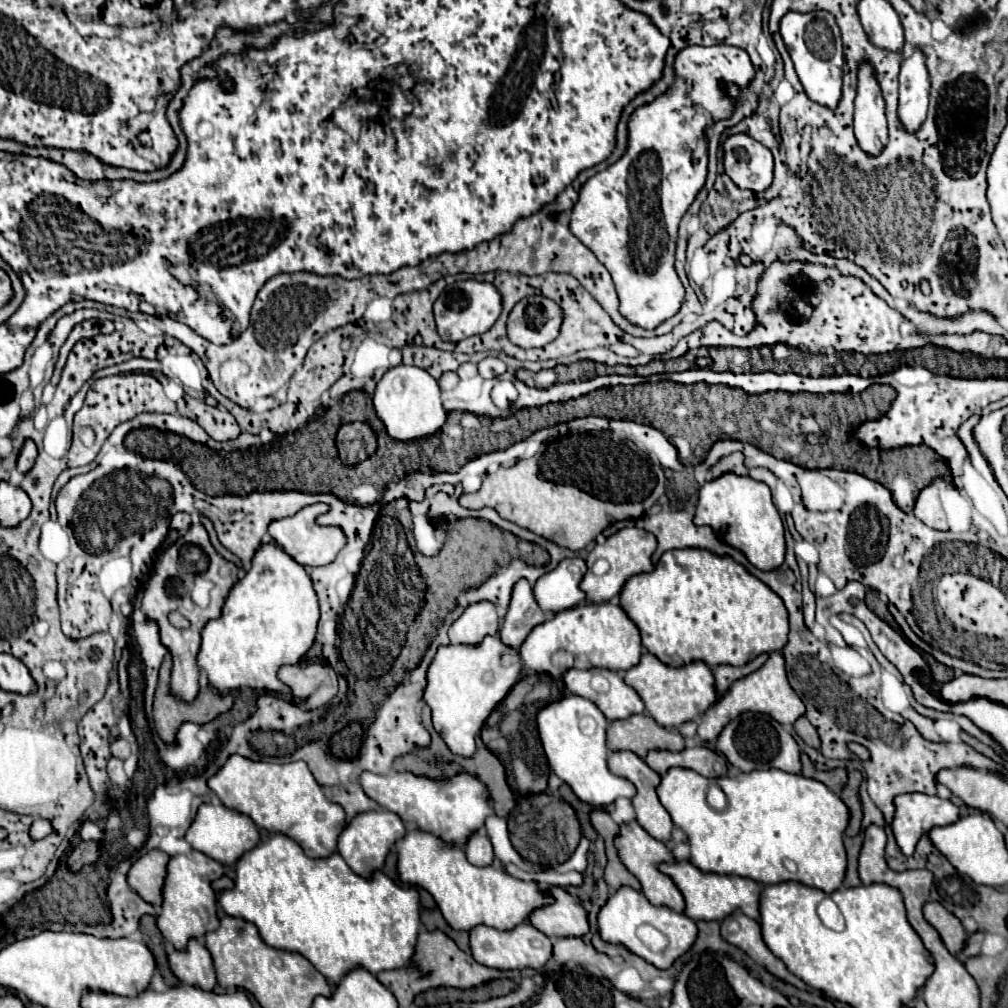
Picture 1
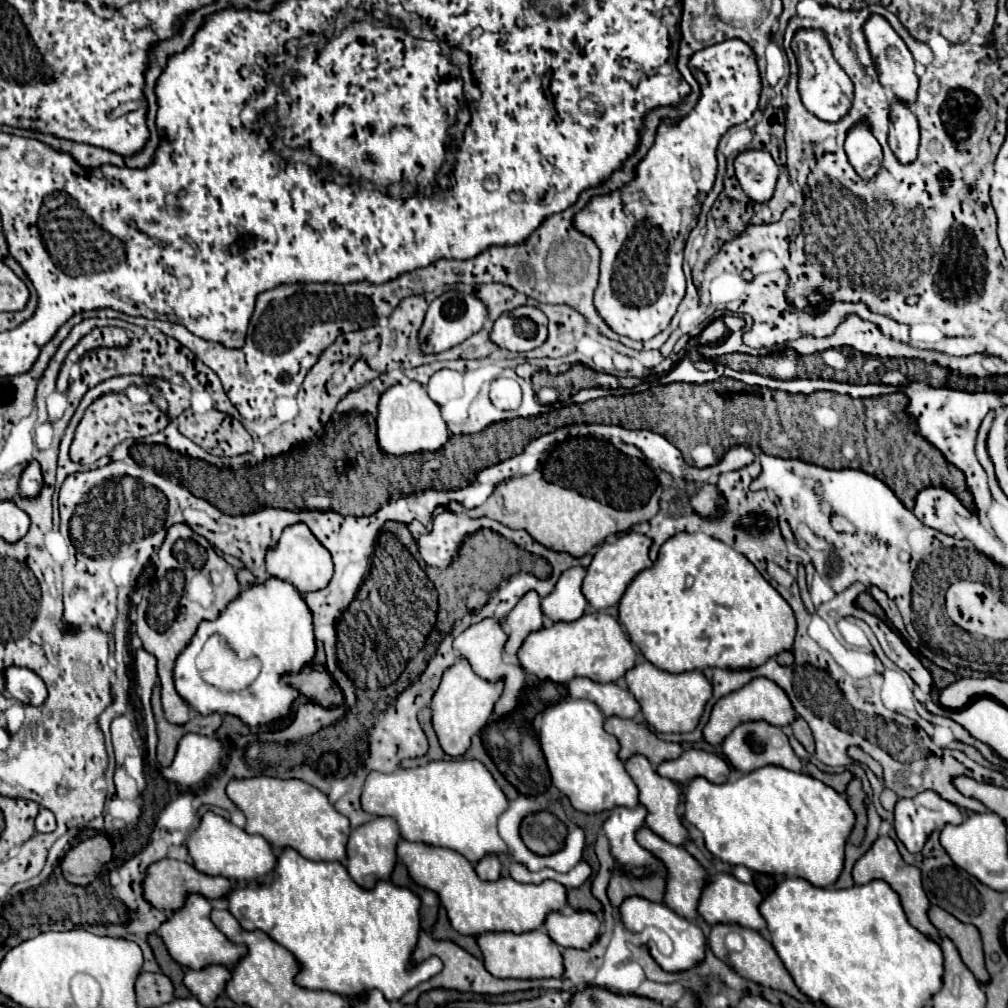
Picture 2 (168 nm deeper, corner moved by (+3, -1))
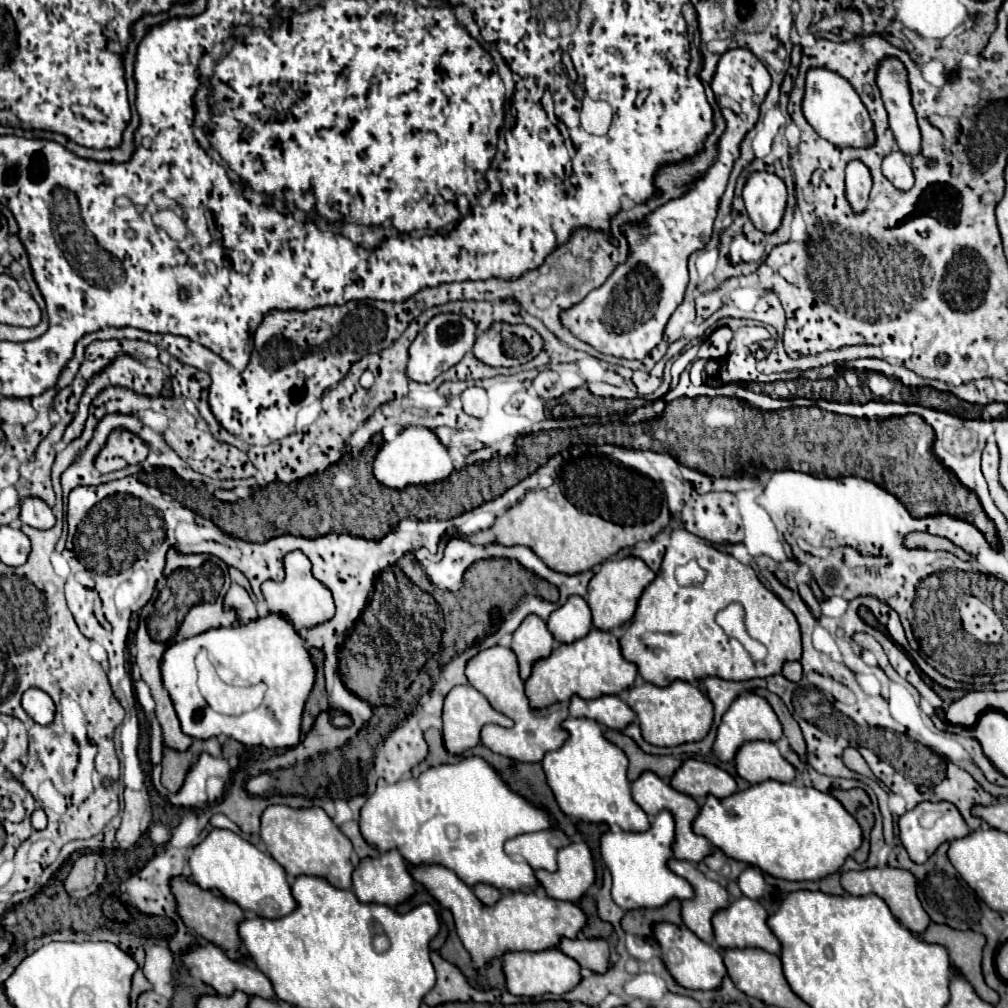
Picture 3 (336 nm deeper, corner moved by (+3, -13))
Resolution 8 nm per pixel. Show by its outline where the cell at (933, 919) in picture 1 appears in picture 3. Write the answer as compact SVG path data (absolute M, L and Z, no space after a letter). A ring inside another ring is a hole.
M930 924L928 930L922 936L930 944L940 944L948 950L948 956L954 964L954 968L972 984L976 994L996 1006L998 994L986 986L982 976L982 948L986 944L986 938L982 934L976 934L972 930L952 930L944 924Z

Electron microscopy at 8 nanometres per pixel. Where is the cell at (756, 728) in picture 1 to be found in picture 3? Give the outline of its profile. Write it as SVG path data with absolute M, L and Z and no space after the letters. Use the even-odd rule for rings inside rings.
M754 740L740 746L734 758L736 772L740 778L748 780L750 784L764 782L764 780L778 780L778 782L792 782L796 768L782 758L774 742L768 740Z

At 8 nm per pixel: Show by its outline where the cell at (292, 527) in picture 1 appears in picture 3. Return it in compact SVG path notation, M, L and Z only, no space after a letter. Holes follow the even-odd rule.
M294 550L294 552L288 552L284 556L284 572L286 572L286 576L284 576L282 582L266 580L262 584L262 594L268 602L270 612L286 614L296 630L316 626L316 624L326 622L328 618L332 618L332 614L334 614L332 592L320 580L314 578L312 562L308 560L308 556L302 550Z

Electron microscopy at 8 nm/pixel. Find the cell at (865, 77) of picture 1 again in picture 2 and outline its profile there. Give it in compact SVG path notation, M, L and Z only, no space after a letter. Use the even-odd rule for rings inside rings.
M856 124L844 144L848 162L860 178L872 178L882 164L882 148L866 124Z

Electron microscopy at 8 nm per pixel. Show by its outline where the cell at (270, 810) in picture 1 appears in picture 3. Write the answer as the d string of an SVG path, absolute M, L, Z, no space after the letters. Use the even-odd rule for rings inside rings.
M284 804L268 806L260 818L260 840L264 842L266 852L286 870L290 878L310 874L326 878L336 888L352 886L352 870L356 866L352 862L352 842L322 808L290 808Z

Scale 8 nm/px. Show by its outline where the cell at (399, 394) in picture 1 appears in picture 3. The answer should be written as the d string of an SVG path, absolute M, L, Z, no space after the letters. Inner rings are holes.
M404 426L404 432L398 434L398 438L394 438L392 442L384 442L376 454L374 460L374 476L378 478L378 482L382 482L388 488L404 488L408 484L432 484L432 482L442 482L444 478L448 478L448 474L454 470L452 460L448 450L444 448L444 444L440 442L440 438L436 436L434 430L424 428L424 426Z

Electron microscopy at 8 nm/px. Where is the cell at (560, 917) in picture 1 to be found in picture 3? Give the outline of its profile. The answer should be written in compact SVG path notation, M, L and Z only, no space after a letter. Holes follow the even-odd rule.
M560 938L558 950L592 972L606 972L610 964L610 946L602 938Z

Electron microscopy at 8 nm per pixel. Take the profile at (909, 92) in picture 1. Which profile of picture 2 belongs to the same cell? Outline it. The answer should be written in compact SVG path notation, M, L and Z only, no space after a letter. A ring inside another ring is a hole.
M894 100L890 108L888 146L896 154L896 160L904 164L914 162L918 154L918 140L920 140L920 132L918 132L916 116L904 102Z

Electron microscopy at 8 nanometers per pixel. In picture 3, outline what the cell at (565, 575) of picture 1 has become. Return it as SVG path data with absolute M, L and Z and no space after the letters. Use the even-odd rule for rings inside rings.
M570 596L564 606L550 614L546 624L556 642L574 642L592 628L590 608L582 596Z

